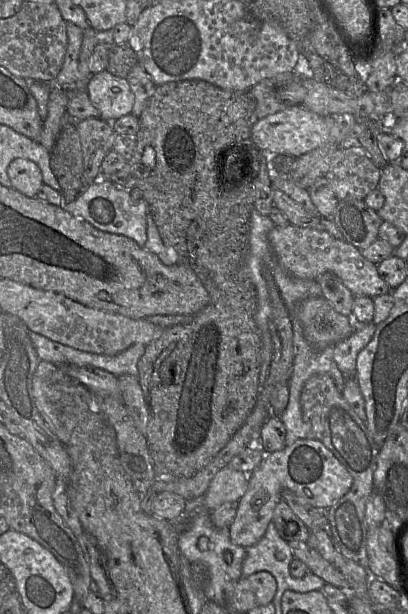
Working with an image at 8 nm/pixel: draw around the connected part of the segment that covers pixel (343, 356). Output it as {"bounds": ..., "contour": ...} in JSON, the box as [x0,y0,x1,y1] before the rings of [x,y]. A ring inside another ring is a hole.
{"bounds":[333,323,376,375],"contour":[[[371,323],[355,324],[349,337],[333,346],[333,359],[338,369],[345,375],[353,375],[359,352],[370,342],[376,325]]]}

